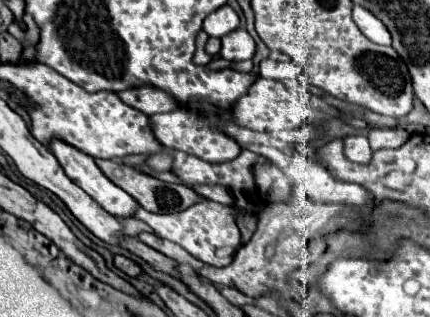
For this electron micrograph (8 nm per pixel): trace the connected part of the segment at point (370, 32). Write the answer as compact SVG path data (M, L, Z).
M355 5L353 7L353 21L357 23L357 27L361 29L361 33L371 39L373 43L379 45L391 45L391 33L387 31L387 27L383 25L383 21L379 21L371 11Z

